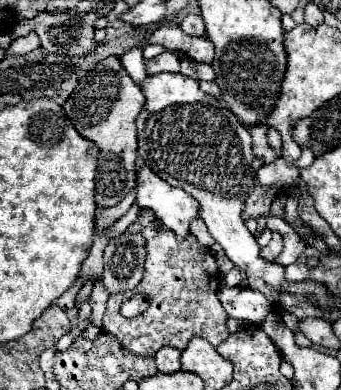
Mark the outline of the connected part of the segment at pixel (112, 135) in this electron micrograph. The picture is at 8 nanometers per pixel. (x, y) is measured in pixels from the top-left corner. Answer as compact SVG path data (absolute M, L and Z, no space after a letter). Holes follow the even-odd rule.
M106 57L82 79L64 101L64 111L78 133L96 143L100 161L106 167L96 169L96 203L98 207L118 205L136 185L136 117L144 109L144 93L124 71L120 57ZM82 105L82 107L80 107Z

